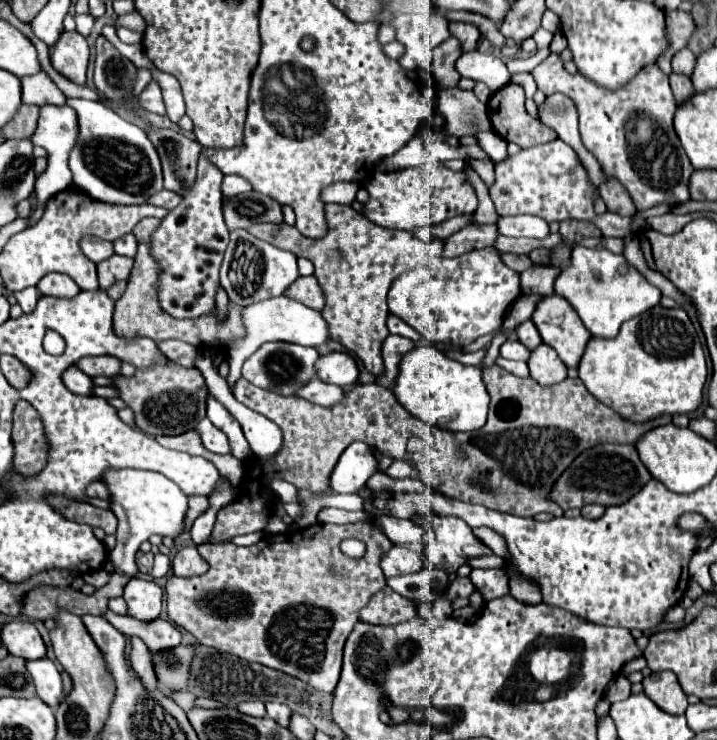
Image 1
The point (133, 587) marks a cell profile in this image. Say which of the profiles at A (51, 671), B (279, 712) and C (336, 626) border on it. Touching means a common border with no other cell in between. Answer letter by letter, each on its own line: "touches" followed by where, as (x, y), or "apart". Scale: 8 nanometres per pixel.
A: apart
B: apart
C: touches (164, 600)

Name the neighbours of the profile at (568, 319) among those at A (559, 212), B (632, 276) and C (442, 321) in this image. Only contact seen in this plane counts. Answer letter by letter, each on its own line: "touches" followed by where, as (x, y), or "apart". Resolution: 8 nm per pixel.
A: apart
B: touches (575, 311)
C: touches (534, 308)

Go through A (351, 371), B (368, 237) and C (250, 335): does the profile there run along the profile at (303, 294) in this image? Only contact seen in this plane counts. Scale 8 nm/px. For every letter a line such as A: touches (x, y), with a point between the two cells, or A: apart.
A: apart
B: touches (322, 291)
C: touches (301, 302)

